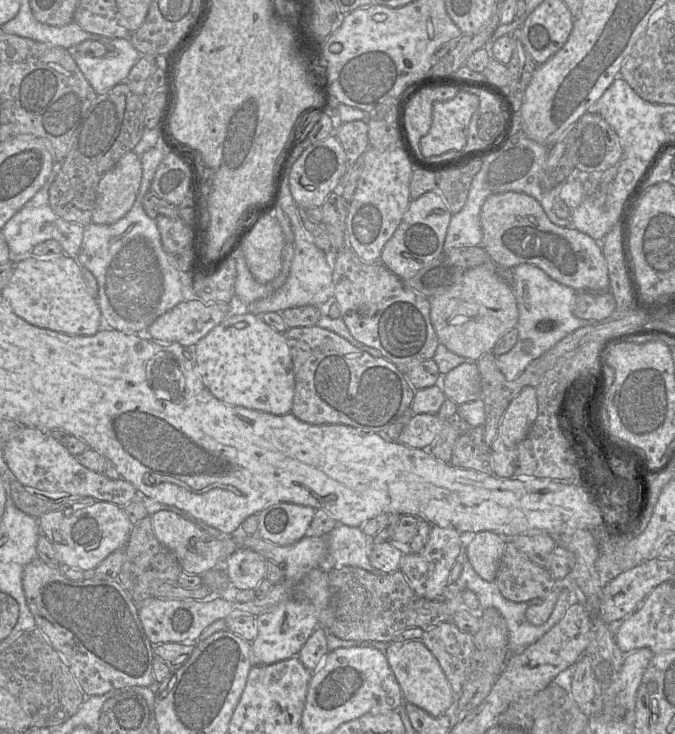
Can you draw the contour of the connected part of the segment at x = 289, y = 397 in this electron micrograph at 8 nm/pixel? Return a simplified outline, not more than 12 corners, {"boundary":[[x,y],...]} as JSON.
{"boundary":[[228,317],[195,345],[218,400],[291,413],[284,335]]}

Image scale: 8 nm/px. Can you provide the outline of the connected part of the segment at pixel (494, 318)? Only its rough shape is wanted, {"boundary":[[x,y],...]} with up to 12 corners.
{"boundary":[[487,266],[429,300],[440,343],[468,361],[518,324]]}

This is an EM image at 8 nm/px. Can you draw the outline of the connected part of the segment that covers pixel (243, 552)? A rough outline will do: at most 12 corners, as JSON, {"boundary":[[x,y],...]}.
{"boundary":[[250,549],[227,559],[226,574],[239,590],[265,579],[267,560]]}

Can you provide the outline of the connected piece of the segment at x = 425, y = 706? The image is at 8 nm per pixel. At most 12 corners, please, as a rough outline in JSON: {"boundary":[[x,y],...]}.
{"boundary":[[421,640],[385,656],[406,703],[434,717],[456,700]]}

